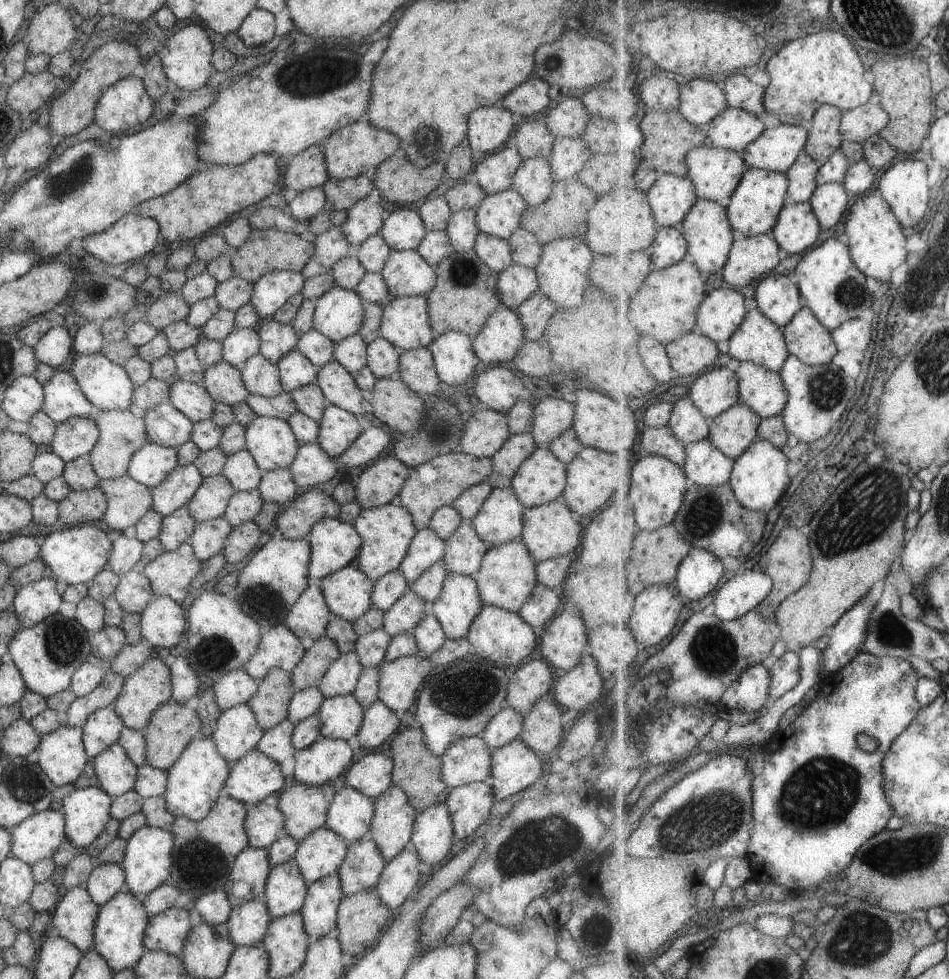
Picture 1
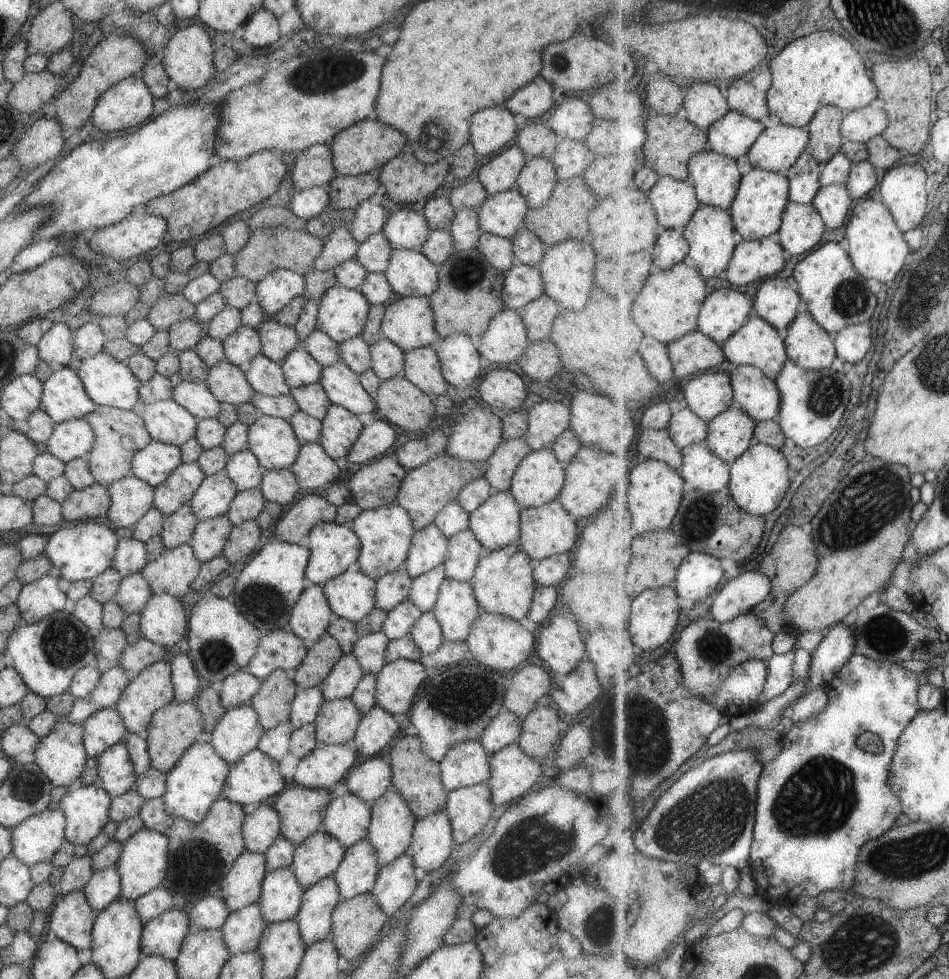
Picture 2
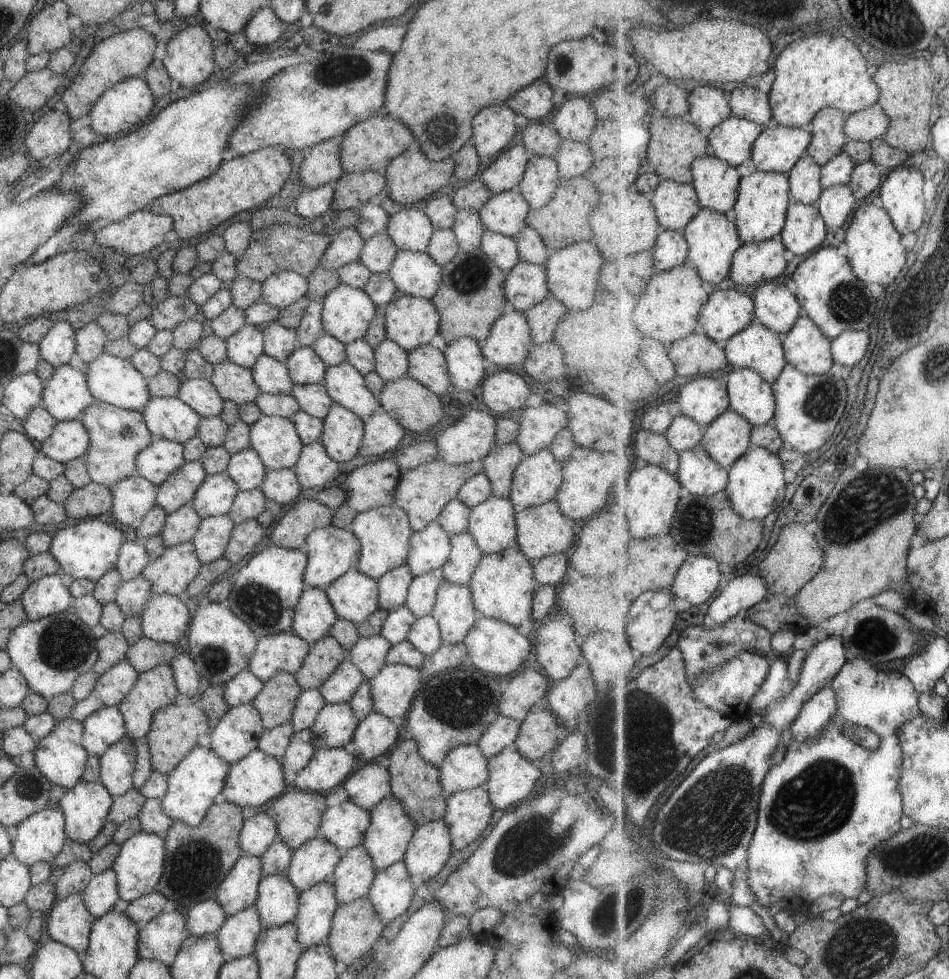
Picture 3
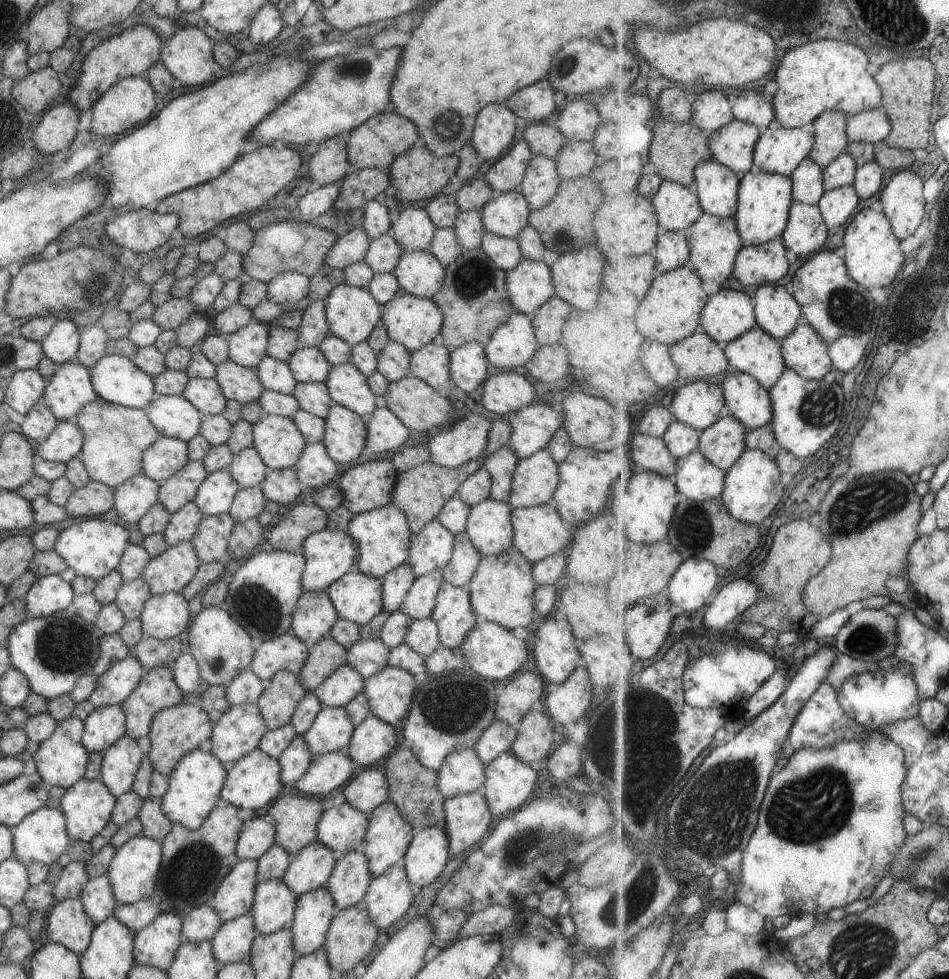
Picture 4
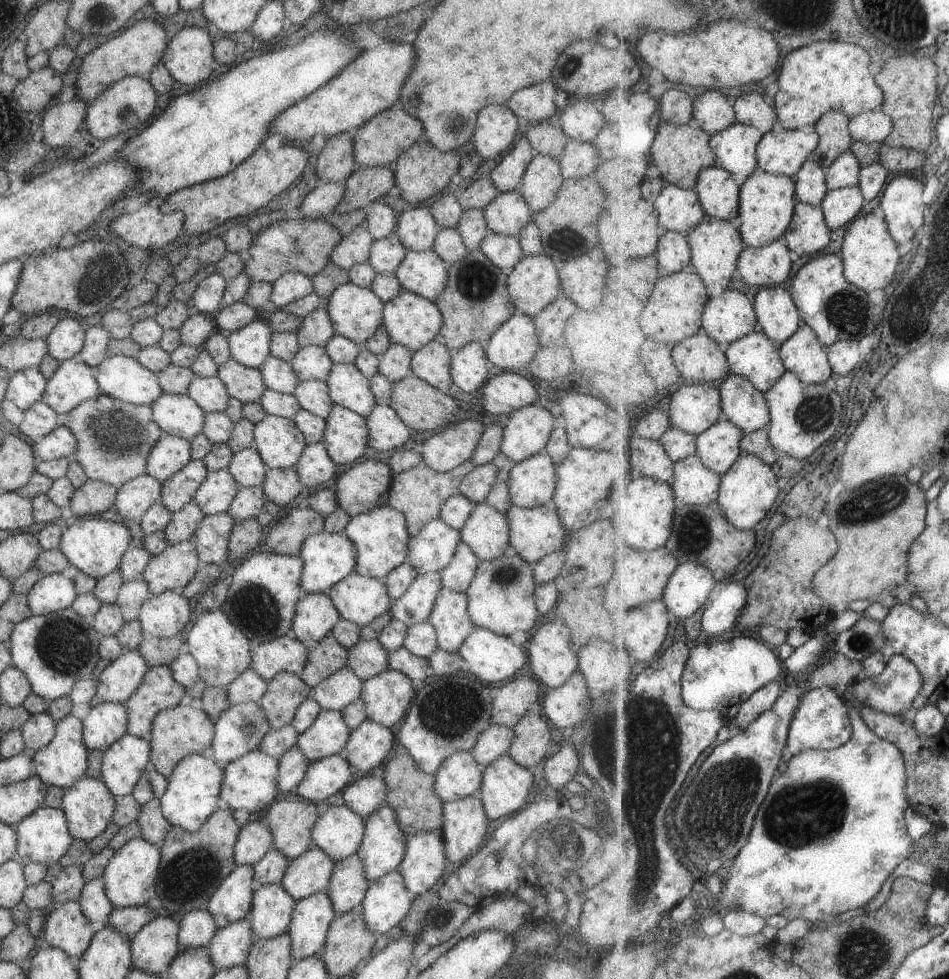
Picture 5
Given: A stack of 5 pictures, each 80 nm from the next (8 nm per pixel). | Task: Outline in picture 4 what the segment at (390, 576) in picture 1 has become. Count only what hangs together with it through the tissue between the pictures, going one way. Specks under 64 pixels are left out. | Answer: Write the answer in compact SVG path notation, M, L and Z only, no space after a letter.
M401 563L384 574L380 581L382 608L388 613L397 611L414 578L415 576L407 563Z

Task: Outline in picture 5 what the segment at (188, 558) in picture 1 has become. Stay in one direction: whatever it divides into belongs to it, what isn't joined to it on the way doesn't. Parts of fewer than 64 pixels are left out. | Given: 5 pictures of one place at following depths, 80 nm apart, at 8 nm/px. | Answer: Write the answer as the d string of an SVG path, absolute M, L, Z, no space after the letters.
M181 541L168 544L159 554L152 556L139 578L146 582L151 595L163 591L179 592L193 578L200 565L193 544Z

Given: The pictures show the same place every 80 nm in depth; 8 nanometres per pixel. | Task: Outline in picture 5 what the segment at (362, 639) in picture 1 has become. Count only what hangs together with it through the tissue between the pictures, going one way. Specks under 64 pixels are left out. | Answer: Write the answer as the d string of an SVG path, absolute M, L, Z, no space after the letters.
M357 641L351 648L346 649L346 667L359 680L367 680L386 668L386 650L379 641Z

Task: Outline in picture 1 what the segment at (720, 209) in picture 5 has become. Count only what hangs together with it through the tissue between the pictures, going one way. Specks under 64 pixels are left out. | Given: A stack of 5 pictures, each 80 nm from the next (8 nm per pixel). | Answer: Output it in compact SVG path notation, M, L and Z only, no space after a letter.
M713 144L694 148L688 152L687 176L696 185L699 199L719 201L723 204L731 199L741 179L745 159L738 151L719 148Z

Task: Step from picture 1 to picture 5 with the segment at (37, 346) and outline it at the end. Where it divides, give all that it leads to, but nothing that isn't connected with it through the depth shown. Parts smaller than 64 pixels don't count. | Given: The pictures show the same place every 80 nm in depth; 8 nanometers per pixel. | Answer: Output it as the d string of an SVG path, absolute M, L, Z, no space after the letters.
M73 318L58 320L53 330L44 338L46 354L59 362L71 359L83 344L84 328L85 325Z

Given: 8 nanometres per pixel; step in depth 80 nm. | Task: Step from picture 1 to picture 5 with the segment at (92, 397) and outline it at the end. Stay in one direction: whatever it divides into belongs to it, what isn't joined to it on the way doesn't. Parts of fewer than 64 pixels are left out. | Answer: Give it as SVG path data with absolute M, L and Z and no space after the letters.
M123 355L106 356L95 367L99 394L135 406L149 406L162 392L156 373Z

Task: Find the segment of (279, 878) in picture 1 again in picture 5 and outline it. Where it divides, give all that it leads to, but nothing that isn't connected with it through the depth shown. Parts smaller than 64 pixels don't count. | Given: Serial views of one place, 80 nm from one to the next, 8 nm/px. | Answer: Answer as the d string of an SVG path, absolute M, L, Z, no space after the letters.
M279 883L255 886L247 914L253 940L286 932L295 903Z

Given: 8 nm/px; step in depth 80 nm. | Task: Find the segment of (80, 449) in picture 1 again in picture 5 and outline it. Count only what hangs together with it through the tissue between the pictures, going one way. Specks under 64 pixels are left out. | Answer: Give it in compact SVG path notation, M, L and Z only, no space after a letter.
M58 425L42 436L31 448L35 460L39 462L70 457L76 446L75 435L67 427Z

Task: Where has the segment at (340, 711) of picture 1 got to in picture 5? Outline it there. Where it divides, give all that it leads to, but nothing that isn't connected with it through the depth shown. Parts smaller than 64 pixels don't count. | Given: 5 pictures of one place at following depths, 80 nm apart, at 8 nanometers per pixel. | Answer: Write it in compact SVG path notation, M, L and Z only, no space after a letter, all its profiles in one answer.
M320 709L319 714L313 720L313 724L297 735L295 745L309 763L315 762L320 758L337 754L347 742L350 732L343 722L340 711Z

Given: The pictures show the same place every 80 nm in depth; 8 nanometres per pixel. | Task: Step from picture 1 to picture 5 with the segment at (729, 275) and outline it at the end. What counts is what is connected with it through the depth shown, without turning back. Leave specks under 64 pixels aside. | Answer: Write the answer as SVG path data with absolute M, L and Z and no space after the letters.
M774 240L771 244L764 247L749 247L741 253L737 265L737 278L746 284L755 285L759 289L763 287L777 287L789 280L791 276L791 252L788 245L785 246L781 240Z

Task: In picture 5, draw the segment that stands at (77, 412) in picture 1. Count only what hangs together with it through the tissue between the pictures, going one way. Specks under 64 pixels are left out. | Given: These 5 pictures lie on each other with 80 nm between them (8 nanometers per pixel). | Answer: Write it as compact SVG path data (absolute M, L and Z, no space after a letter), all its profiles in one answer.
M72 358L61 361L47 379L40 401L57 415L68 413L77 404L99 394L95 371L95 367L77 363Z

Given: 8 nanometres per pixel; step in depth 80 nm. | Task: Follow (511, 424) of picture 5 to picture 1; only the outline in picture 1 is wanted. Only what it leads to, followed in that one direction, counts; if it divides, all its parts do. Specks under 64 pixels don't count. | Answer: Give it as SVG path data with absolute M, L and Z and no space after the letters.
M543 397L532 406L530 435L536 446L547 446L565 429L571 426L574 417L572 403L555 397Z

